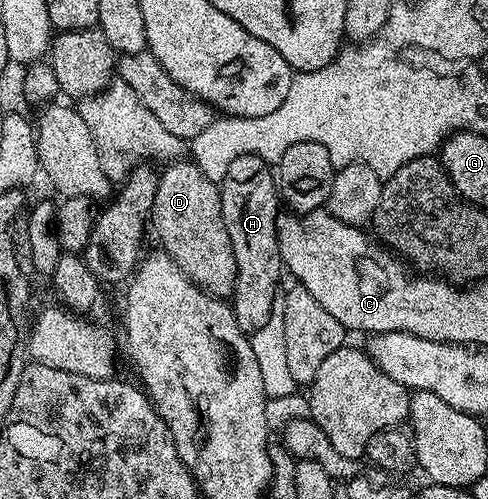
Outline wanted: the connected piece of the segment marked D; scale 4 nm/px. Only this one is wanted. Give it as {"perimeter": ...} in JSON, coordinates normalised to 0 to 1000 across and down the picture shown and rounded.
{"perimeter":[[[367,319],[346,325],[324,349],[320,399],[303,429],[311,467],[324,473],[330,505],[342,507],[361,527],[367,543],[420,587],[457,599],[469,597],[484,567],[484,509],[475,503],[475,479],[467,479],[467,455],[455,437],[455,391],[449,365],[426,359],[418,343],[395,321]]]}

